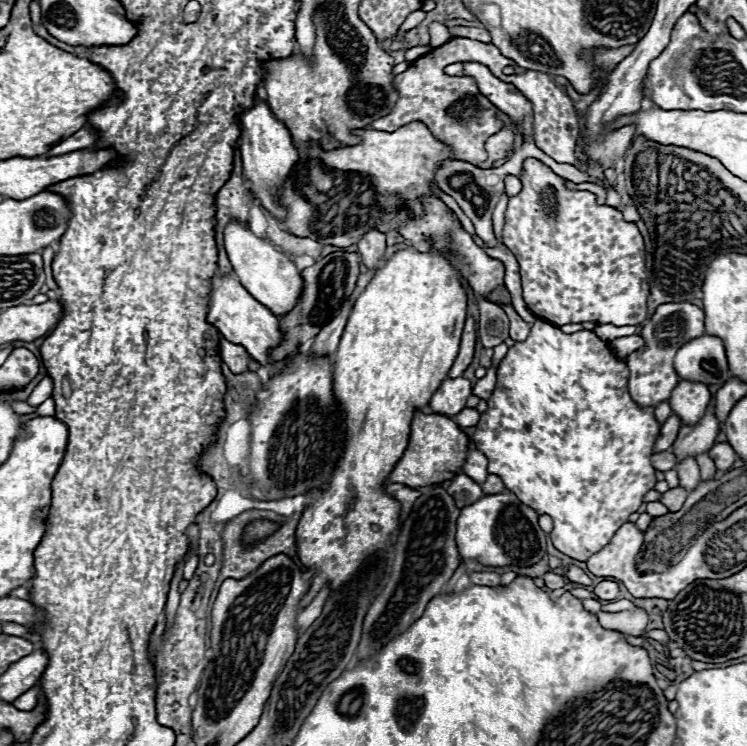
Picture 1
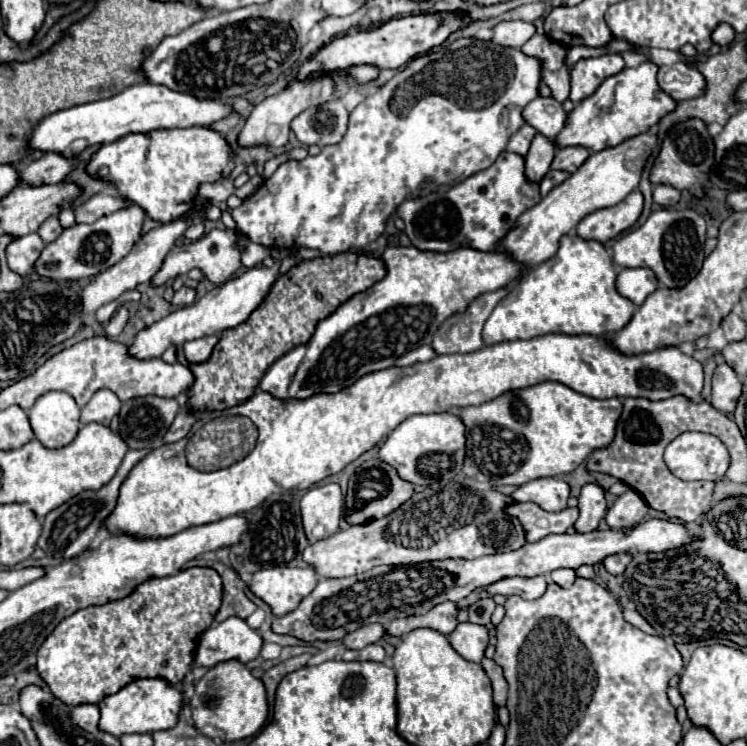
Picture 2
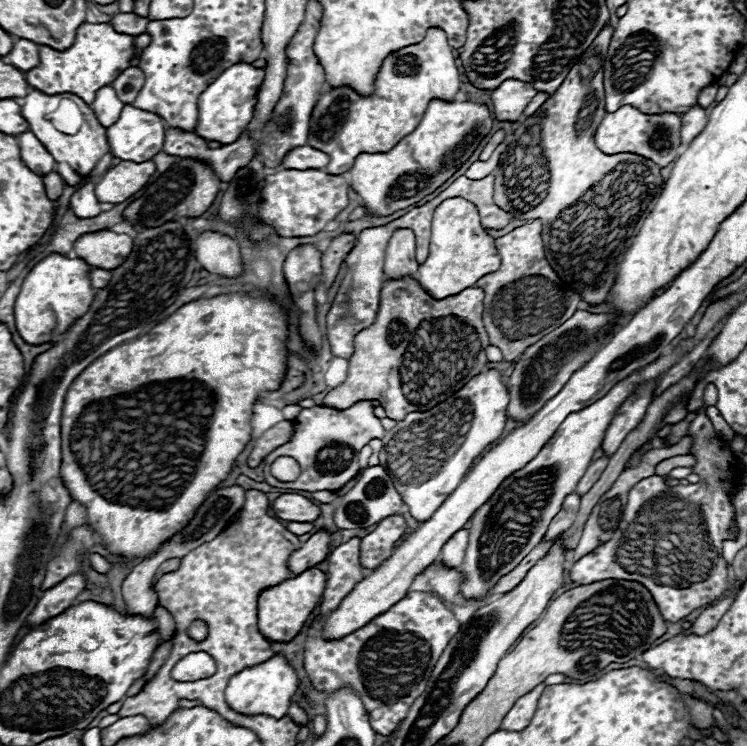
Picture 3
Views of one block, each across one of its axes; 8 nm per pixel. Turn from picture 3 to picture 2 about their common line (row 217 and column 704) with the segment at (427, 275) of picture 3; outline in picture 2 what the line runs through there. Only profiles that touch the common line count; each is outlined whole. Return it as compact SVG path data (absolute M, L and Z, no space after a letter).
M684 432L666 446L664 460L680 480L722 480L730 464L726 446L712 434Z

